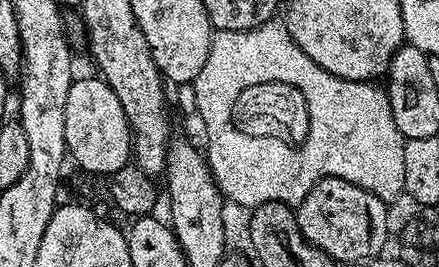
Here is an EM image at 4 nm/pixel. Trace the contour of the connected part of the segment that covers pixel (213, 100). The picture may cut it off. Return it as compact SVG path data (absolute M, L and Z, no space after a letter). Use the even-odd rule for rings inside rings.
M271 21L260 25L251 31L220 31L211 38L210 52L208 53L208 61L204 61L204 69L200 69L200 73L194 79L194 87L196 91L196 109L197 118L202 118L202 127L206 130L206 147L204 146L204 158L210 164L210 172L213 173L218 188L221 189L223 196L232 202L238 202L242 206L251 209L264 205L268 201L281 201L291 205L297 205L304 201L304 197L308 197L308 193L322 179L328 177L340 177L344 181L352 181L352 185L360 185L364 189L377 192L378 188L378 159L386 159L390 155L390 135L392 136L392 120L390 118L390 99L387 97L385 90L372 84L371 82L354 82L351 79L336 77L332 73L328 73L328 69L320 69L320 65L316 65L316 61L312 61L312 57L308 57L308 53L304 53L304 49L300 49L300 45L296 45L296 41L292 41L292 37L286 31L285 26L281 22ZM254 80L259 82L284 81L284 85L296 85L296 89L300 89L300 93L304 93L304 101L308 105L308 133L306 140L297 147L286 141L278 141L278 144L265 155L260 148L254 147L258 143L258 139L254 135L249 135L249 130L239 129L230 119L230 107L234 102L234 97L242 87L246 84L253 83Z

